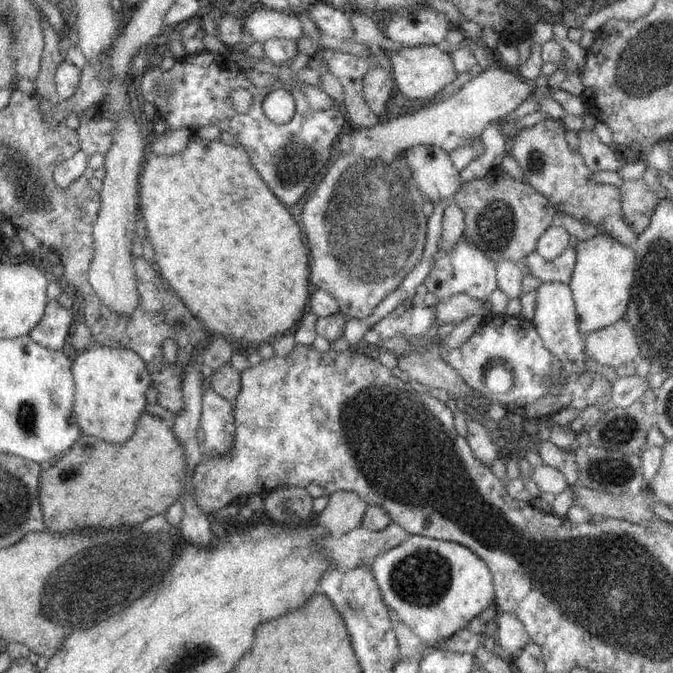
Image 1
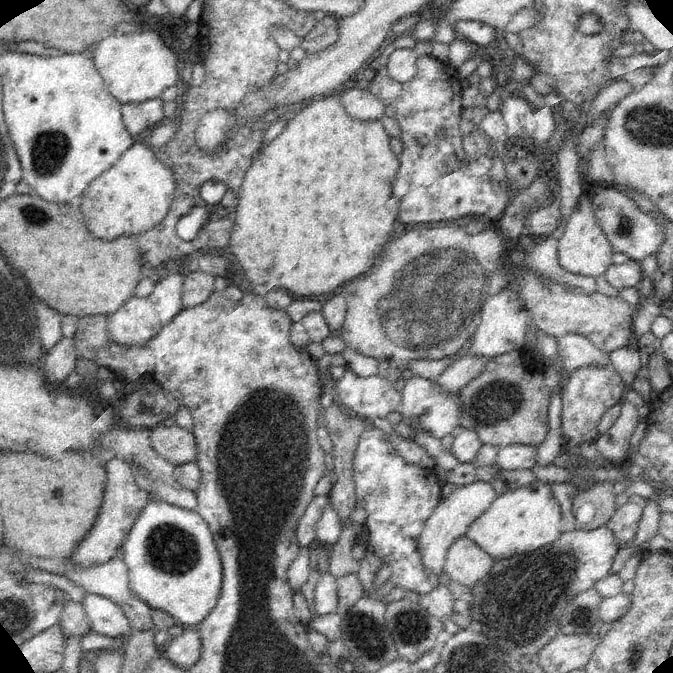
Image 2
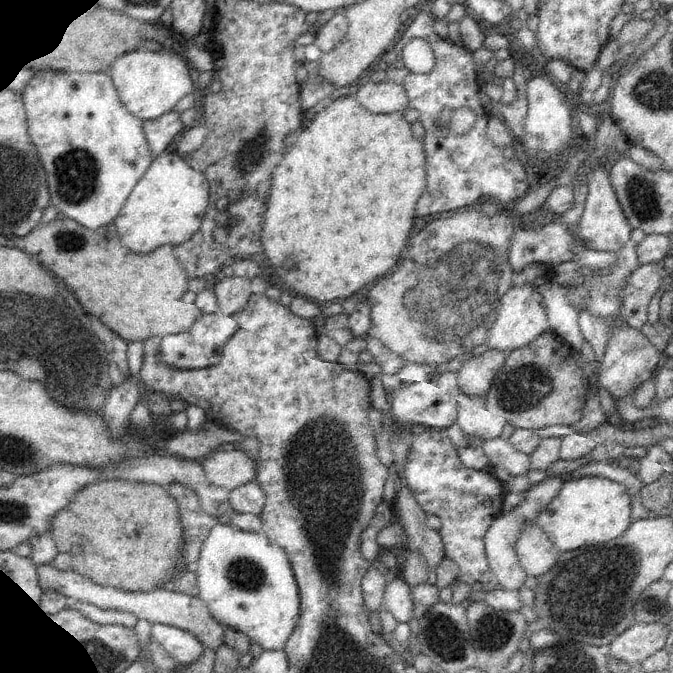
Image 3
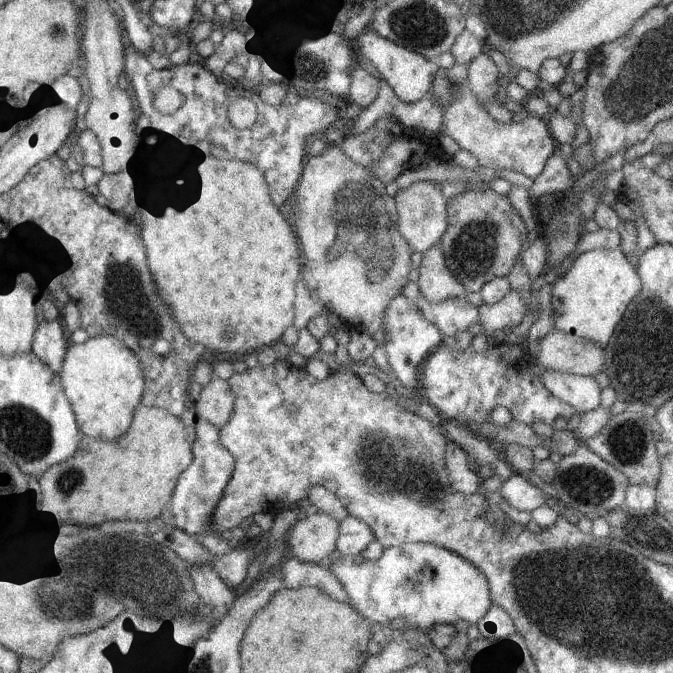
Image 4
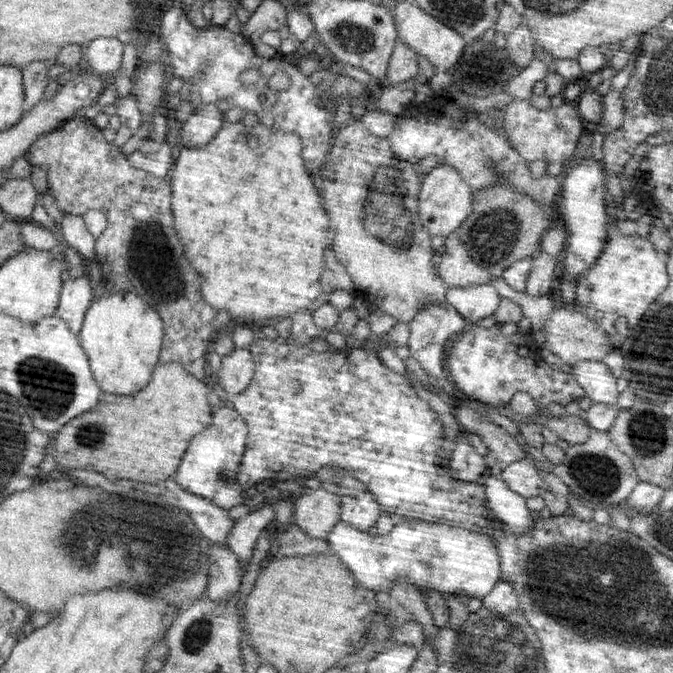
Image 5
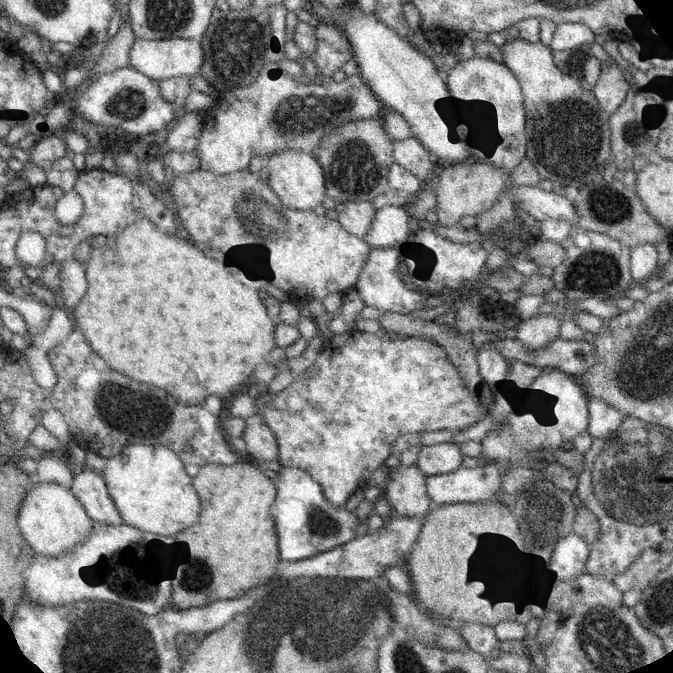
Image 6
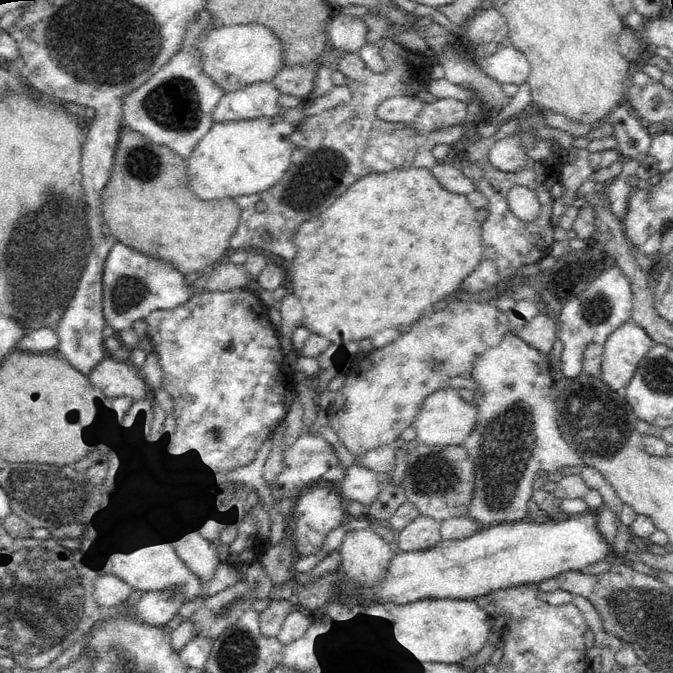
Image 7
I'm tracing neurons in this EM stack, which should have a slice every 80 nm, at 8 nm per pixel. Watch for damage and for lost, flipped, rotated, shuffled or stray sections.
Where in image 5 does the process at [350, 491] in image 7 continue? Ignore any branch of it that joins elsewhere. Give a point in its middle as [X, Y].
[475, 302]

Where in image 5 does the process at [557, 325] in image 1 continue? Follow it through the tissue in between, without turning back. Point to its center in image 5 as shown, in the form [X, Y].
[591, 375]

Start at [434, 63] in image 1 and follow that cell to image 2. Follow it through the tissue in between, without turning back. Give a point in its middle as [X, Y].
[583, 249]

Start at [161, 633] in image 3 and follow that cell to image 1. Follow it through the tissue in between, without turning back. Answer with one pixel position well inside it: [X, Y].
[448, 668]

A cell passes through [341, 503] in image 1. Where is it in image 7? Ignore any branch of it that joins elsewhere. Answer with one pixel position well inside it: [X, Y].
[116, 378]

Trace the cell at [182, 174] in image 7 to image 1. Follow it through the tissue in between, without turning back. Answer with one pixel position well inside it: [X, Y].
[96, 485]

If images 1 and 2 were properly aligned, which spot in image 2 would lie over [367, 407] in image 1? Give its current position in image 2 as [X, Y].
[277, 404]

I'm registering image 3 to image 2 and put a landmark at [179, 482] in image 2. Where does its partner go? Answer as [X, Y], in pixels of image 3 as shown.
[244, 507]

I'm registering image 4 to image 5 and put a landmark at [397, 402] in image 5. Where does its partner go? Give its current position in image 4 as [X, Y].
[382, 427]

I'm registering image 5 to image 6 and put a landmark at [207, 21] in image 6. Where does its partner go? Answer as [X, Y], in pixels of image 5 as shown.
[478, 32]

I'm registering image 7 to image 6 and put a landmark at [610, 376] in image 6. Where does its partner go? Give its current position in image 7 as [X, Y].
[139, 616]

